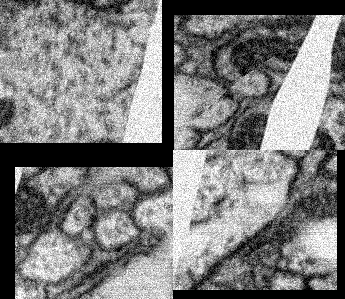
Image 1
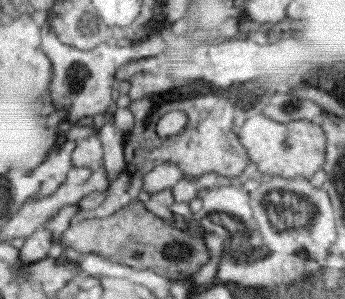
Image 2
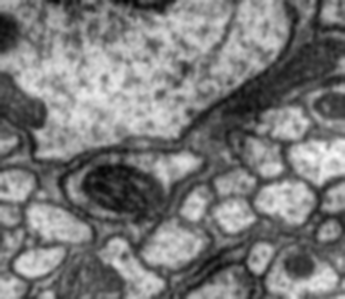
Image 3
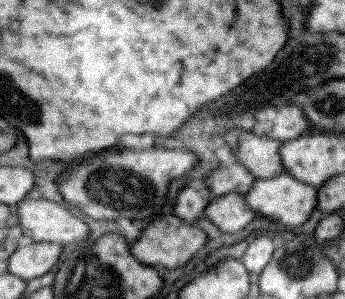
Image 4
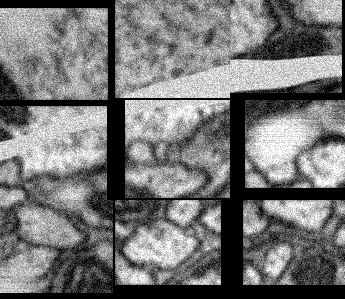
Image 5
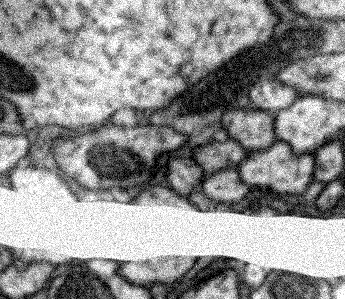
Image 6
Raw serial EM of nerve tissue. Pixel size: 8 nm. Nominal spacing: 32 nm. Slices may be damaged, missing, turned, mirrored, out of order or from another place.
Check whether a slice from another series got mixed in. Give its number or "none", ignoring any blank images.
2

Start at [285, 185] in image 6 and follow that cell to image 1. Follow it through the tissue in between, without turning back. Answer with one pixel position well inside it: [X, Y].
[168, 215]

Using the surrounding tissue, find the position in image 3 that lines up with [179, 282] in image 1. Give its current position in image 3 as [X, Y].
[180, 127]

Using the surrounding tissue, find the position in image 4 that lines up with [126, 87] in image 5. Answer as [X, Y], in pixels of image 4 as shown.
[128, 96]

